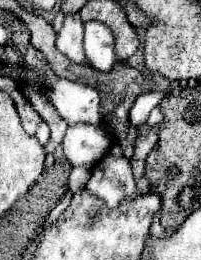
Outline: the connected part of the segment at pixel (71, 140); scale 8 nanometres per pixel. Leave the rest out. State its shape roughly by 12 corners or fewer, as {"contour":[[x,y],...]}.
{"contour":[[95,125],[67,129],[63,151],[71,165],[95,165],[111,149]]}

